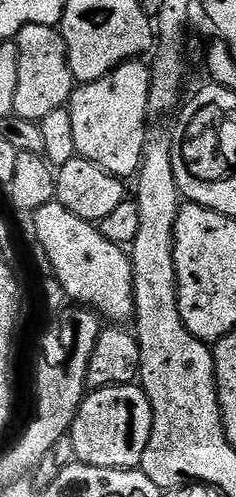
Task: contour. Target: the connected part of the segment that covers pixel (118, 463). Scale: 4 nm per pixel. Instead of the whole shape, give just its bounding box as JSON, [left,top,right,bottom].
[71,383,153,469]

